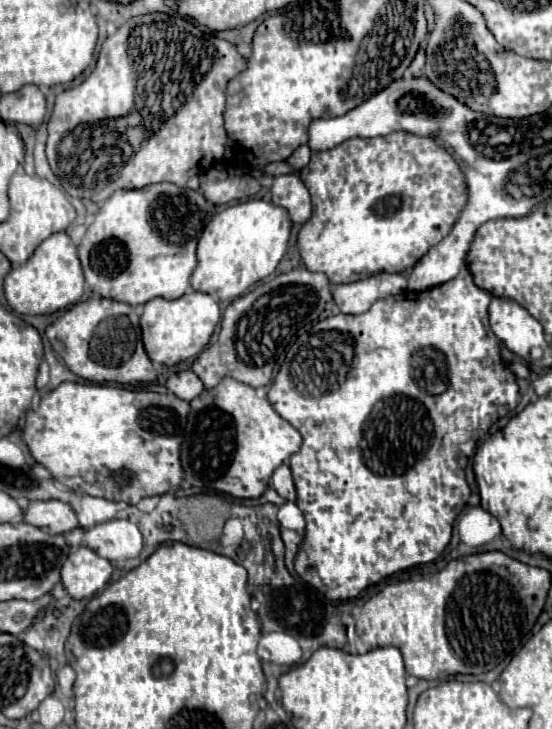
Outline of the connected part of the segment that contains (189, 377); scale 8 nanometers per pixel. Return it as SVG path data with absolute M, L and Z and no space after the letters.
M179 371L179 373L173 373L169 379L167 379L167 389L171 393L175 393L179 399L183 401L191 401L195 399L205 387L201 383L201 379L193 373L193 371Z

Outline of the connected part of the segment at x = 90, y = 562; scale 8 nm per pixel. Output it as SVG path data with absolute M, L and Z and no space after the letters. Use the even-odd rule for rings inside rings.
M79 547L69 553L61 569L61 581L65 591L73 599L93 597L101 591L113 573L113 567L107 559L99 557L87 547Z

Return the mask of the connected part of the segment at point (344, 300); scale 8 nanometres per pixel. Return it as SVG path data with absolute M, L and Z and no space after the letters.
M377 273L363 281L337 285L333 299L343 313L365 313L377 299L399 295L407 289L407 279L399 273Z

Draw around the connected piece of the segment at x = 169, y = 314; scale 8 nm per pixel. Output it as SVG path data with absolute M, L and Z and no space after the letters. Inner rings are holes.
M185 293L179 299L163 299L155 297L145 303L141 315L141 331L143 331L143 345L153 363L163 365L177 365L185 359L197 357L205 345L209 343L215 325L219 323L221 311L219 303L207 293Z

